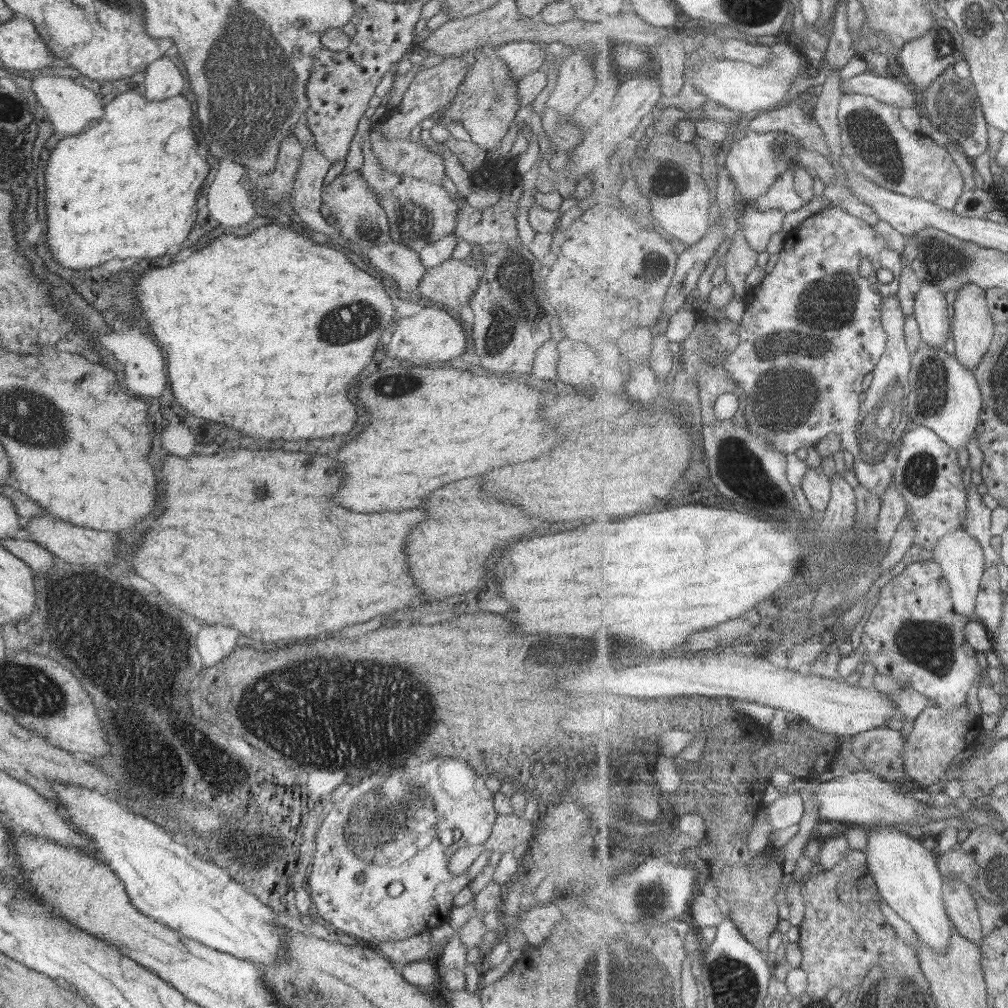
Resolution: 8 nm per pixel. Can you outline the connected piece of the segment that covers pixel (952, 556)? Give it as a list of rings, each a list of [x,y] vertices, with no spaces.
[[[962,525],[958,530],[947,534],[943,539],[939,540],[936,548],[932,551],[932,556],[947,572],[947,577],[952,585],[955,603],[959,611],[979,620],[977,606],[988,567],[987,554],[983,542],[979,538],[976,538],[967,529],[967,526]]]

